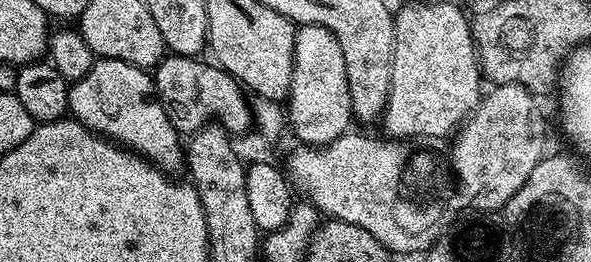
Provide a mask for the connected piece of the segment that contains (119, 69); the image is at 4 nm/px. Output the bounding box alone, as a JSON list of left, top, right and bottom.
[68,57,186,175]

